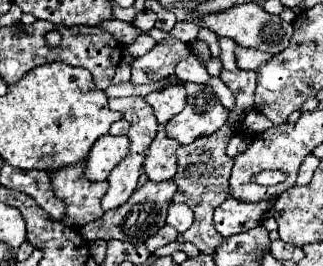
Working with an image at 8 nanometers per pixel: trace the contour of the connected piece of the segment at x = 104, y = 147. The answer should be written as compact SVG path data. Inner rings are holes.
M104 135L100 137L94 147L88 153L86 159L86 179L90 181L106 181L110 171L122 161L122 157L128 153L128 137L114 137Z

